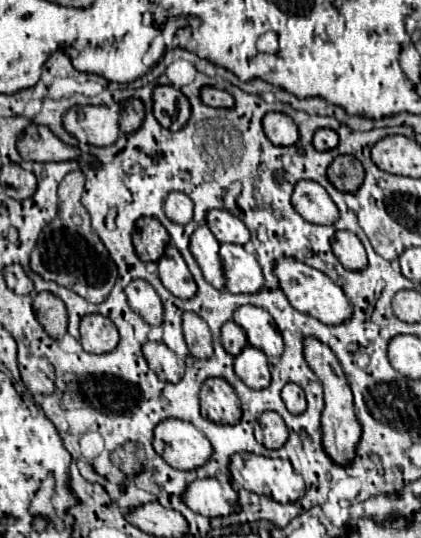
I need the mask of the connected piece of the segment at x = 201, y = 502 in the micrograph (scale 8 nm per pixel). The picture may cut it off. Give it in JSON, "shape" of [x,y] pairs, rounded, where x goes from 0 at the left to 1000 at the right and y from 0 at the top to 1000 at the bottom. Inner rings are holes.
{"shape":[[[463,890],[435,916],[435,935],[487,961],[520,961],[568,950],[563,913],[553,905],[525,901],[515,890]]]}

